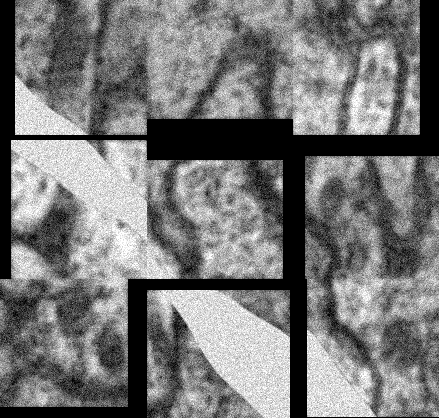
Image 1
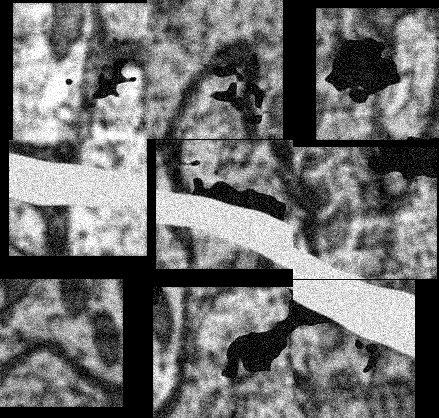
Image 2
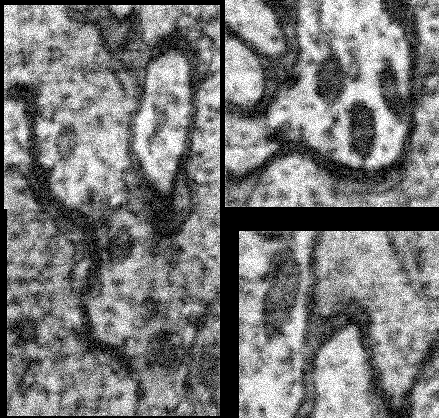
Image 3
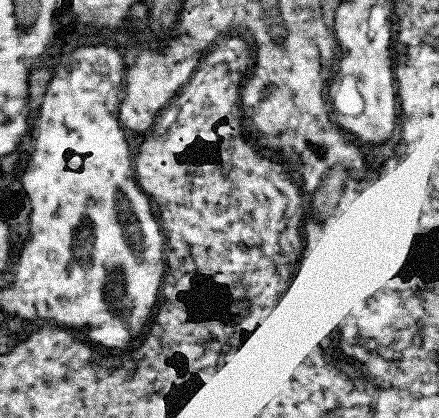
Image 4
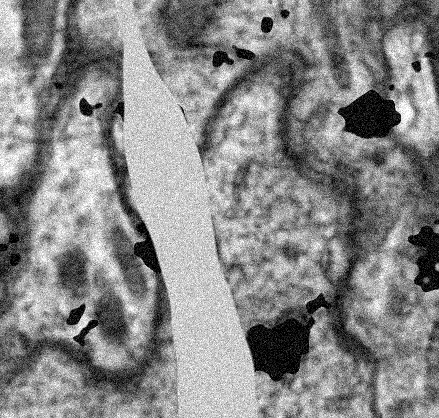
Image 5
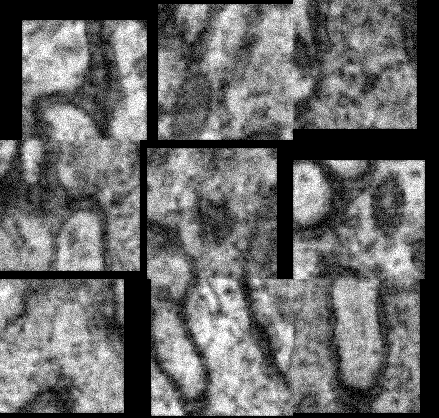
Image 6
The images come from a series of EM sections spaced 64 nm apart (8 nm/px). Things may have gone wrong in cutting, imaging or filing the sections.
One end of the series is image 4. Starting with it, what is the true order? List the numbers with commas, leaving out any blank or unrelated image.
4, 5, 2, 3, 1, 6

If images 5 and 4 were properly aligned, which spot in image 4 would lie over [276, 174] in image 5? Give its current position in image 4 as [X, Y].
[233, 161]

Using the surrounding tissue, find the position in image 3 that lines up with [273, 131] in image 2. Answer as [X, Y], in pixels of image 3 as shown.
[62, 155]

